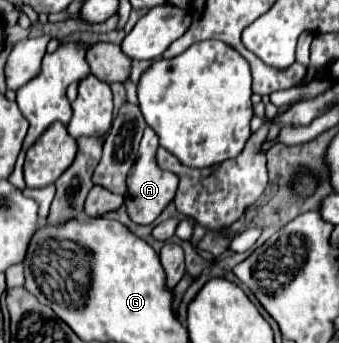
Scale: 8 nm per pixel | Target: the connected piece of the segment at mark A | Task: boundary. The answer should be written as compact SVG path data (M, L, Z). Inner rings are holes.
M147 126L143 132L139 152L137 152L137 160L129 172L129 184L127 184L127 192L125 192L127 214L135 224L141 224L141 226L153 224L159 218L159 214L165 210L165 206L175 198L175 190L177 190L177 182L179 182L173 172L161 170L157 166L157 158L155 158L157 148L159 148L157 134Z

